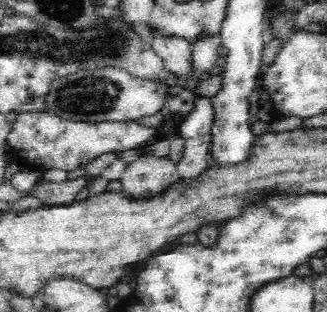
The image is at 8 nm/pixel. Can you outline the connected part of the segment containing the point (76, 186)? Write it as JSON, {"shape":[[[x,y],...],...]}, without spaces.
{"shape":[[[85,176],[65,181],[44,181],[38,179],[24,196],[33,196],[38,199],[40,208],[43,207],[68,207],[76,203],[76,195],[86,187],[89,179]]]}

